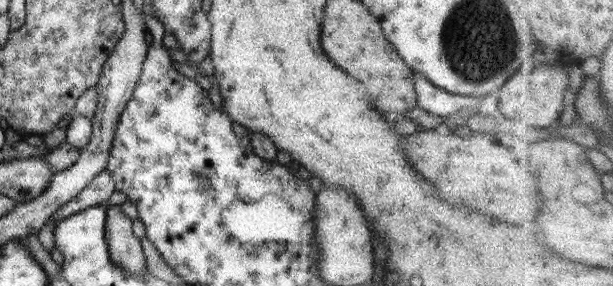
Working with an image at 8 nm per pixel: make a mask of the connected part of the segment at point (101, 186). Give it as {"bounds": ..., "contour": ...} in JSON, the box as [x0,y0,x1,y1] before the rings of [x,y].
{"bounds":[48,169,115,222],"contour":[[[107,169],[96,175],[91,183],[83,191],[80,191],[71,201],[62,205],[51,217],[48,222],[64,220],[65,218],[79,213],[81,210],[105,206],[109,201],[109,196],[115,191],[115,180],[111,172]]]}

